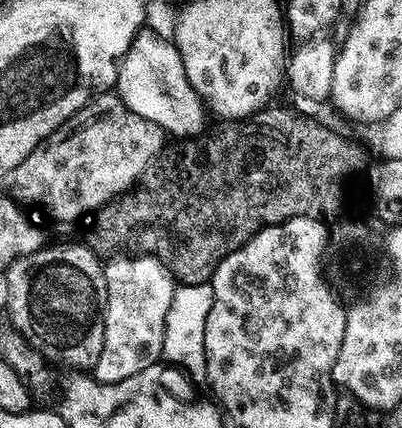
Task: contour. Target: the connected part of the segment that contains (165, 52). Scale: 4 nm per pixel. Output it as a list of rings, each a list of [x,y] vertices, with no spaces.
[[[150,27],[140,29],[129,51],[123,54],[123,60],[119,63],[117,96],[123,101],[128,113],[138,120],[140,117],[143,121],[152,121],[153,124],[160,125],[165,132],[172,133],[175,137],[195,139],[204,132],[203,99],[195,94],[195,88],[185,75],[179,48],[174,40],[167,38],[166,41]]]

